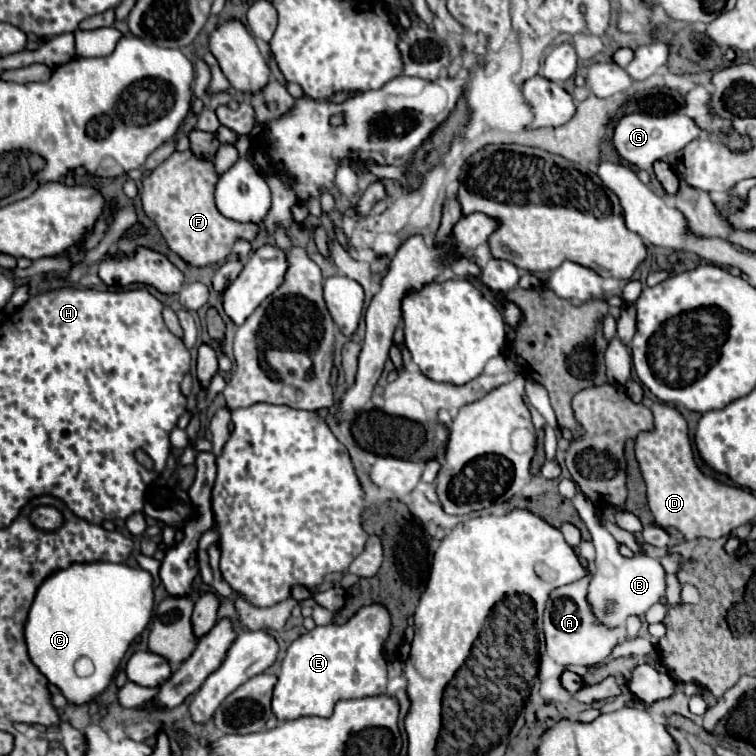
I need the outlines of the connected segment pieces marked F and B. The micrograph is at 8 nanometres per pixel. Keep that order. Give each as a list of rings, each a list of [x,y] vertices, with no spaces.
[[[190,150],[174,152],[156,170],[142,180],[142,210],[156,222],[168,248],[184,262],[204,268],[226,260],[232,254],[236,240],[252,242],[260,234],[258,224],[242,224],[222,216],[214,204],[214,188],[218,182],[214,162],[194,156]]]
[[[576,494],[574,496],[574,508],[578,510],[580,518],[588,526],[592,534],[592,544],[596,546],[596,574],[592,578],[590,590],[600,590],[600,594],[610,594],[612,600],[612,614],[608,612],[606,618],[602,618],[608,626],[618,626],[626,622],[628,614],[644,616],[648,608],[656,602],[660,602],[666,596],[666,570],[660,564],[660,560],[650,558],[646,554],[634,556],[634,558],[624,558],[618,552],[618,542],[612,538],[612,534],[596,520],[594,516],[594,504],[586,500],[586,496]]]

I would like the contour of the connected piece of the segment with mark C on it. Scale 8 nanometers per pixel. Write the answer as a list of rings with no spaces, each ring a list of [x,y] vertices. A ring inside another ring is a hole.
[[[94,562],[94,564],[72,564],[66,570],[58,570],[50,576],[40,588],[34,598],[34,604],[28,614],[26,622],[26,644],[32,662],[36,668],[62,690],[62,694],[72,704],[84,704],[96,698],[106,690],[116,672],[120,660],[124,658],[126,650],[130,648],[132,640],[142,634],[148,626],[154,608],[154,588],[152,576],[142,568],[130,568],[126,564],[112,564],[112,562]],[[80,656],[88,656],[94,662],[94,674],[80,678],[74,674],[74,664]]]

